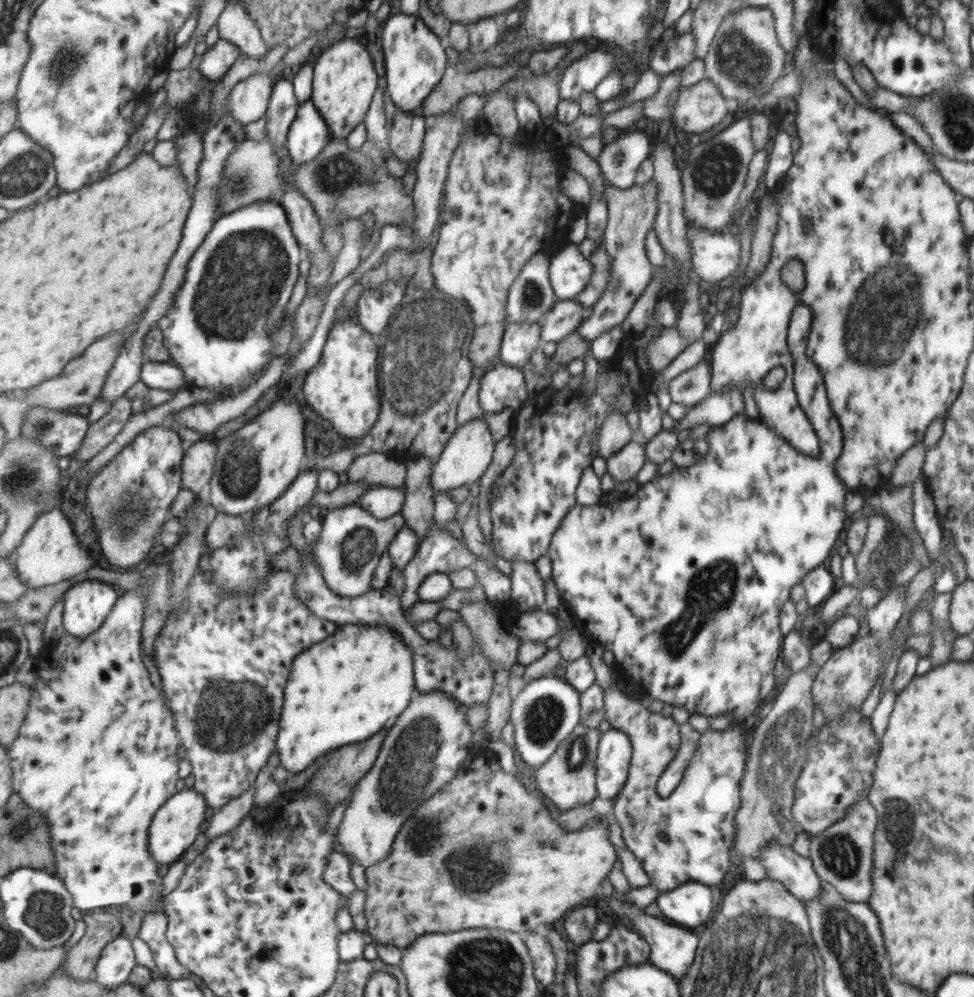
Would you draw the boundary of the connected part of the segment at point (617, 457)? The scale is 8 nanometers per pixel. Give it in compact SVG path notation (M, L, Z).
M629 441L605 460L606 473L617 483L635 477L645 460L642 442Z

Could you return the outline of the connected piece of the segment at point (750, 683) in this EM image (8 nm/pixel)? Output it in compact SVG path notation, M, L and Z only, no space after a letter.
M807 306L796 307L791 312L787 348L794 362L792 380L795 383L796 398L819 435L820 454L817 457L808 457L805 453L800 453L768 425L763 424L760 420L747 417L744 412L739 413L725 424L708 431L704 438L705 442L709 444L709 449L695 464L688 467L674 467L674 470L667 474L655 475L653 479L643 483L633 496L625 498L623 502L617 500L606 506L576 504L567 515L564 515L563 522L552 535L546 553L552 566L550 579L553 580L553 584L558 590L559 600L563 600L569 605L567 612L573 619L574 628L585 635L591 634L604 651L612 654L613 662L623 668L623 672L629 676L629 680L645 690L650 700L661 700L665 704L683 708L689 714L701 714L707 718L725 714L732 724L746 722L748 716L751 716L760 705L759 682L763 676L769 674L769 670L775 666L775 660L779 656L779 646L781 646L783 636L779 632L780 618L777 616L780 616L781 607L789 598L791 586L800 584L810 570L817 568L819 564L823 564L829 558L829 554L835 548L835 542L845 526L843 504L845 504L847 492L845 492L844 483L837 478L836 471L829 470L840 454L842 434L837 419L829 408L821 373L815 364L804 355L810 322L811 314Z

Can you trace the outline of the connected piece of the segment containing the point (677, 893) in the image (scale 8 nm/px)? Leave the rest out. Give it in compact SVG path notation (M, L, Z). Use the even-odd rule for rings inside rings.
M683 883L664 893L658 893L655 904L662 916L681 924L703 924L711 912L711 892L701 883Z

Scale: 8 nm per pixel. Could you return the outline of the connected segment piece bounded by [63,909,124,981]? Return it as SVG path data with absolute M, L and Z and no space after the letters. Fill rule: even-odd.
M107 909L85 911L82 919L88 924L88 929L76 945L68 947L63 964L69 976L77 981L94 980L97 962L105 947L124 934L122 918L109 914Z

